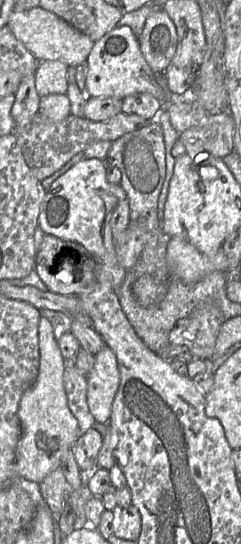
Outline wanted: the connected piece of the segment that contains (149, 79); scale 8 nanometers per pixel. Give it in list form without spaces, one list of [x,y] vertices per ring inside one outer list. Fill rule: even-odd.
[[[116,26],[97,40],[87,59],[88,72],[86,89],[88,98],[113,97],[124,99],[136,93],[150,93],[161,103],[191,103],[192,97],[188,94],[175,94],[169,89],[164,90],[155,79],[155,72],[145,61],[138,37],[128,26]]]

